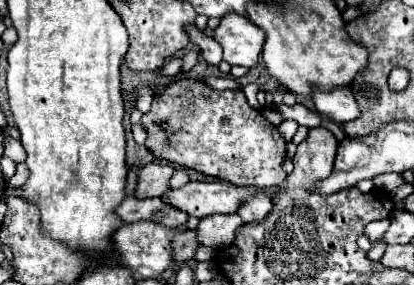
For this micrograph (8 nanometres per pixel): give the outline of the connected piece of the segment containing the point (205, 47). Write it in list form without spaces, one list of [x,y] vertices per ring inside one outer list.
[[[192,27],[188,33],[190,33],[190,41],[200,47],[200,53],[202,53],[202,57],[204,57],[206,63],[218,65],[222,61],[222,47],[218,45],[218,41],[214,41],[206,33],[198,31],[196,27]]]

